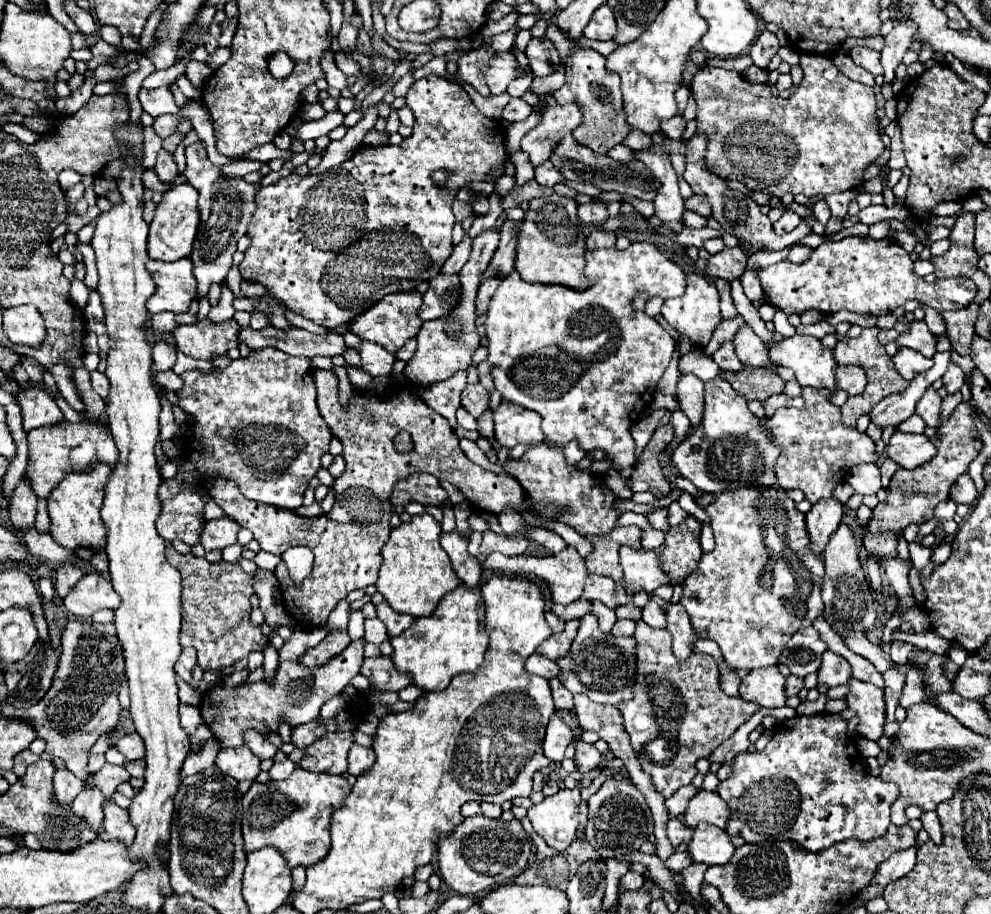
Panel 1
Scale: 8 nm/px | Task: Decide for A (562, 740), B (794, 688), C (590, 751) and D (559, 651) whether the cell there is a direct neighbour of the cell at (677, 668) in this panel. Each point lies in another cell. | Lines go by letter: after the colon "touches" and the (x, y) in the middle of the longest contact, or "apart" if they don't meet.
A: apart
B: apart
C: apart
D: apart

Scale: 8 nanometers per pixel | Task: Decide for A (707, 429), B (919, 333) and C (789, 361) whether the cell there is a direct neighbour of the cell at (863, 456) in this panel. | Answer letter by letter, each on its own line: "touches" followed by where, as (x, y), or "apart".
A: touches (774, 445)
B: apart
C: touches (825, 388)

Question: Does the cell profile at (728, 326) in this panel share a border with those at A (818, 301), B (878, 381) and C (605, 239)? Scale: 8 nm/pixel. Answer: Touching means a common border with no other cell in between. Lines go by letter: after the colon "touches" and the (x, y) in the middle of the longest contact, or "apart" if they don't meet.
A: apart
B: apart
C: apart

